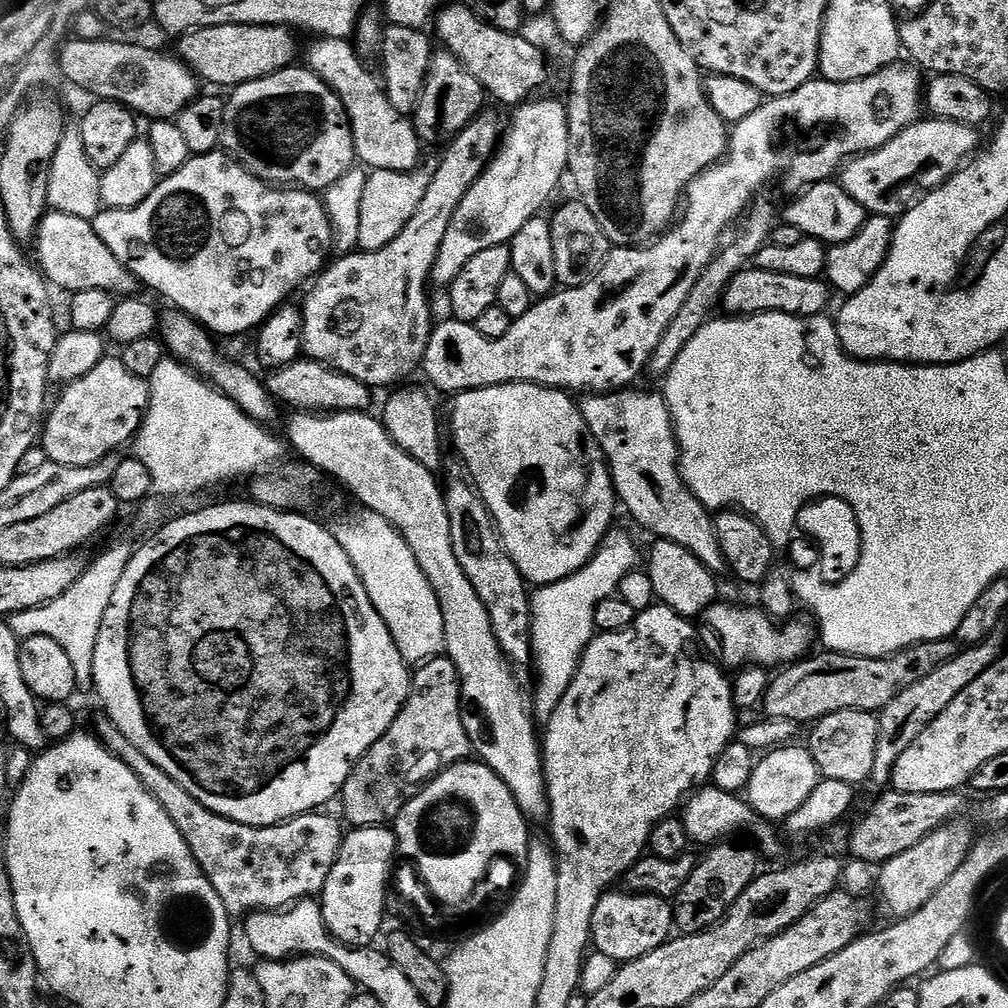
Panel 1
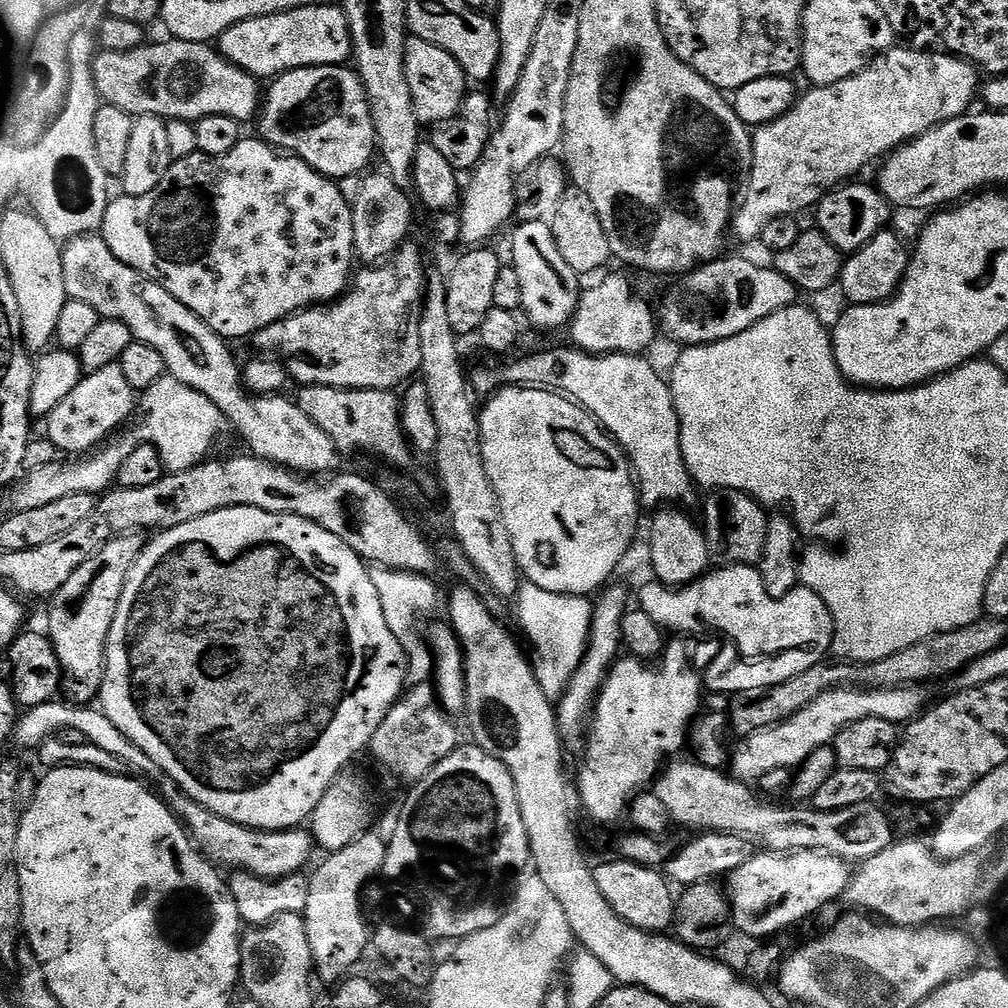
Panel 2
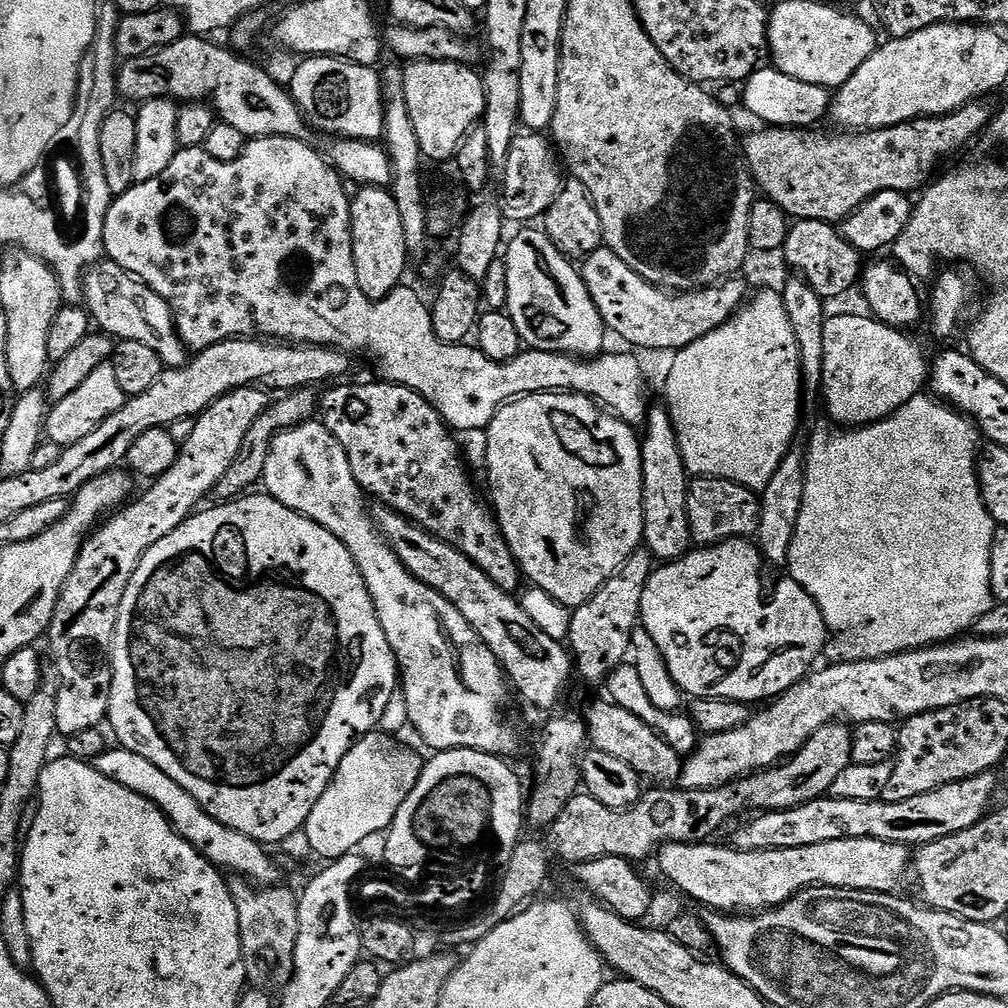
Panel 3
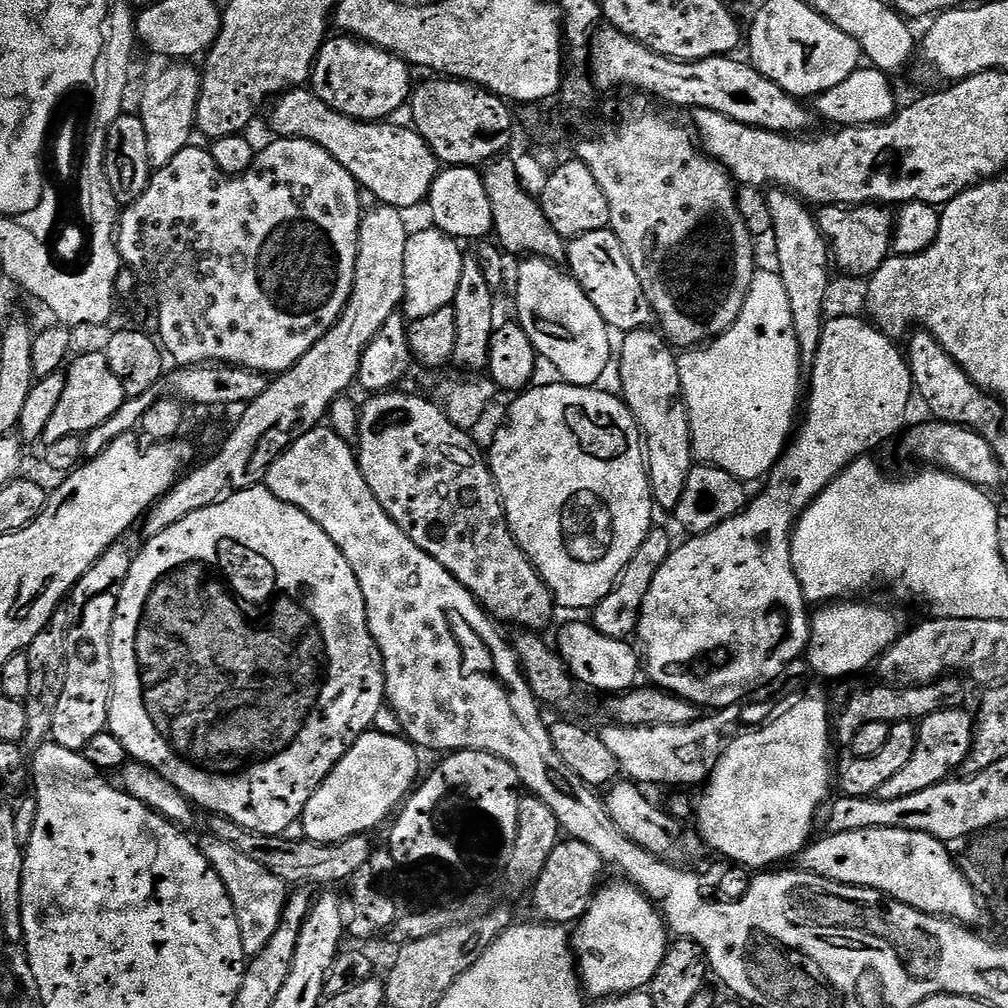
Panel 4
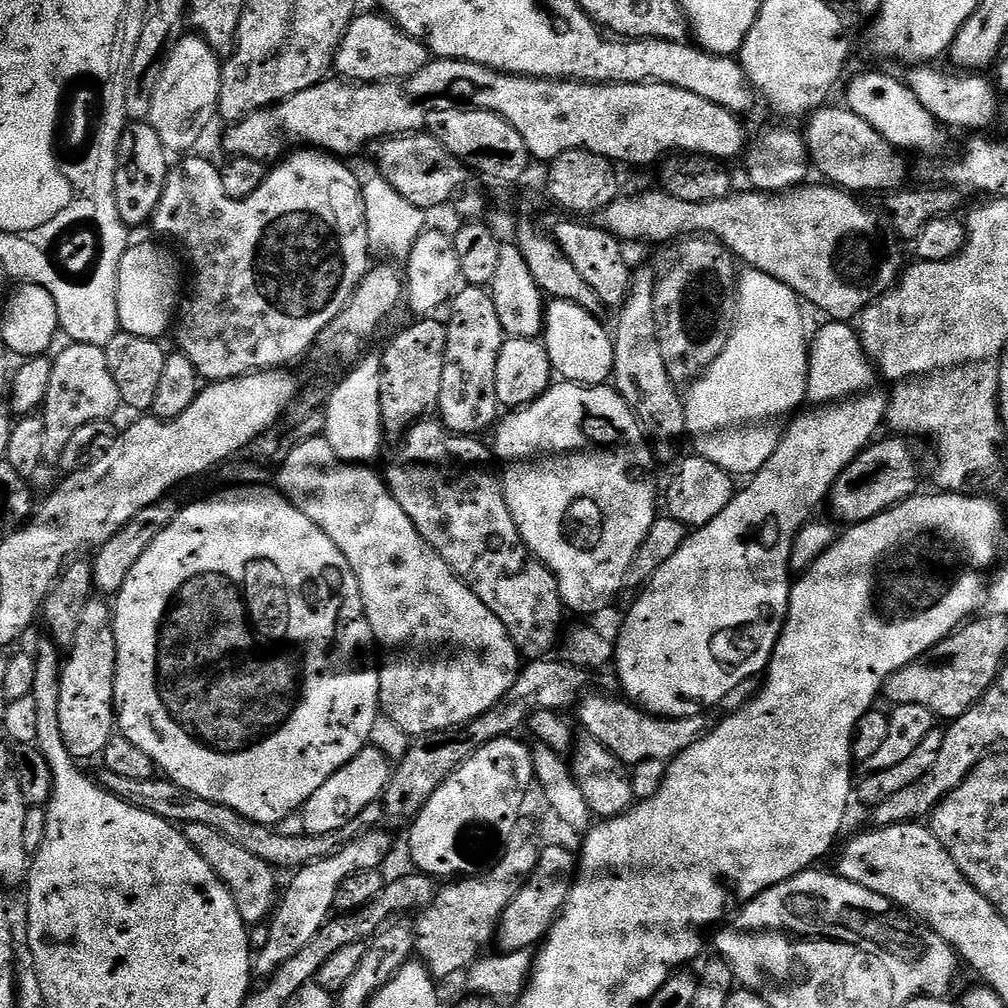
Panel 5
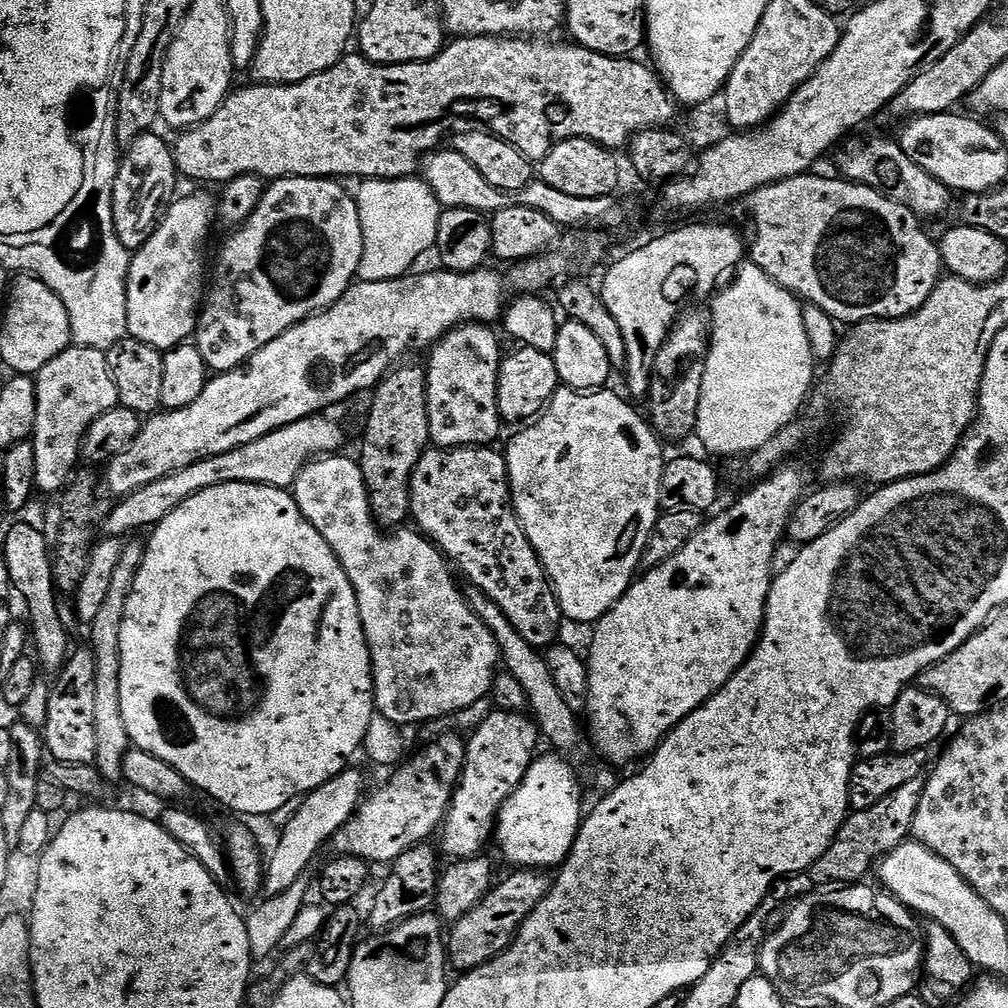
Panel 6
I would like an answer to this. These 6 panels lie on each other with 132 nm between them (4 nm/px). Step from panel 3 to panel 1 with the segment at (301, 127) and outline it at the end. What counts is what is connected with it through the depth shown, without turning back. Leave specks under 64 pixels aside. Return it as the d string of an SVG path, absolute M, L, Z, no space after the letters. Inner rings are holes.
M68 38L59 47L59 75L76 88L89 92L96 100L113 100L131 108L141 117L148 116L149 121L171 120L198 95L198 78L189 70L184 61L175 54L167 56L164 52L155 52L152 48L143 48L140 44L127 44L127 39L78 40Z

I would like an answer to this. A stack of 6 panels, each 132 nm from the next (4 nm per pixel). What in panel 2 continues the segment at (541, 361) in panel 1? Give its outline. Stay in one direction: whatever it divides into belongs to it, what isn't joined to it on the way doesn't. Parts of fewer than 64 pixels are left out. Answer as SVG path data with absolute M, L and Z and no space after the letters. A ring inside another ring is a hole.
M893 46L886 52L881 52L875 60L864 67L858 74L854 74L850 78L846 78L837 84L825 84L823 86L813 87L812 92L808 92L799 97L796 103L786 114L782 114L774 122L759 125L752 132L752 169L748 171L746 187L742 192L742 199L739 201L738 207L735 209L732 222L730 225L731 235L737 236L740 240L759 241L760 234L766 222L772 222L774 218L782 218L783 216L795 217L796 212L800 212L803 208L811 209L815 205L818 197L837 186L843 185L845 182L851 181L855 172L860 172L867 166L871 160L879 161L881 158L887 157L889 153L900 147L902 144L908 143L921 136L924 132L929 132L931 128L938 127L939 124L945 124L947 120L953 120L959 116L965 115L973 107L972 99L977 99L978 89L982 84L982 76L973 64L966 60L960 59L959 56L950 56L947 52L939 50L921 50L911 46ZM608 276L601 284L585 291L580 304L572 316L570 325L571 343L583 352L593 352L596 356L607 356L609 352L629 354L647 353L652 339L658 336L658 316L652 308L632 289L632 284L624 276Z

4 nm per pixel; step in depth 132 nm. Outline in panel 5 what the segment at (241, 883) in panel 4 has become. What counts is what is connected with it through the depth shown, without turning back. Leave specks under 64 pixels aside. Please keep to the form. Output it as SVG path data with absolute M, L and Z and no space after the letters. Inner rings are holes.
M194 822L183 825L182 831L186 842L190 842L190 846L194 846L194 850L202 854L202 858L206 858L206 866L210 866L216 877L228 887L234 898L234 906L238 906L238 914L242 914L244 923L249 926L263 925L274 908L274 897L278 892L277 869L262 862L262 858L254 858L254 854L249 854L247 850L242 850L242 846L230 842L230 838L222 838L222 834L218 834L218 830L210 830L210 826Z

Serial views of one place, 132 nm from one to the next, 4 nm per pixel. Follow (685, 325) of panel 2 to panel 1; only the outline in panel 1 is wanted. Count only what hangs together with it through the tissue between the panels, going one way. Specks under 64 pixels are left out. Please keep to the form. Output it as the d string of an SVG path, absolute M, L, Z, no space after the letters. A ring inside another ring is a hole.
M755 266L742 269L726 286L722 308L729 317L760 316L763 312L781 312L791 316L818 316L827 313L830 288L820 278L797 278L794 274L770 274Z

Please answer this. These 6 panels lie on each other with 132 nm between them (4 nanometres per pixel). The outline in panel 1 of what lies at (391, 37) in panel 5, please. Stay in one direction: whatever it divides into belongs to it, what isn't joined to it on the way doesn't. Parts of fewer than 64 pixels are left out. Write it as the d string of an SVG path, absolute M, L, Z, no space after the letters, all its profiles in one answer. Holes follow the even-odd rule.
M307 66L296 67L286 67L266 78L238 84L231 89L229 96L232 97L227 97L222 114L219 147L235 158L247 172L253 172L270 185L303 188L320 194L357 163L354 138L338 94Z

